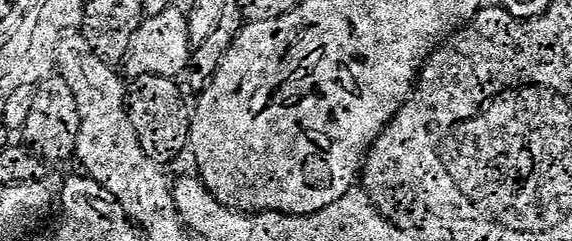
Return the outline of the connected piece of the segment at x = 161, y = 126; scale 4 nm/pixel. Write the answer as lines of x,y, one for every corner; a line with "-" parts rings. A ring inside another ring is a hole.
136,77
129,82
126,94
126,108
140,147
148,159
157,161
162,167
166,167
169,161
176,160
181,155
182,148
187,148
190,139
192,113
189,108
186,110
186,101
182,98
183,86
178,84
173,77

